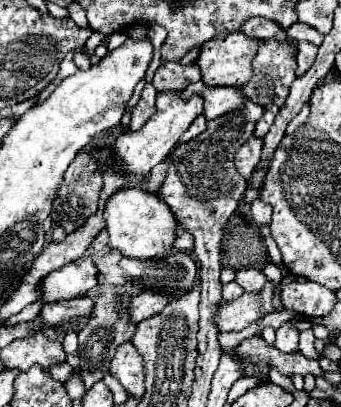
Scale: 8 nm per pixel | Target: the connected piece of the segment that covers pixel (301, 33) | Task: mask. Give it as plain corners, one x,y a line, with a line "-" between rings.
295,23
295,25
291,25
291,27
287,29
287,35
289,35
291,39
305,39
305,41
309,41
309,43
313,43
313,45
321,45
321,41
323,41
323,35
321,35
317,29
305,25
305,23

